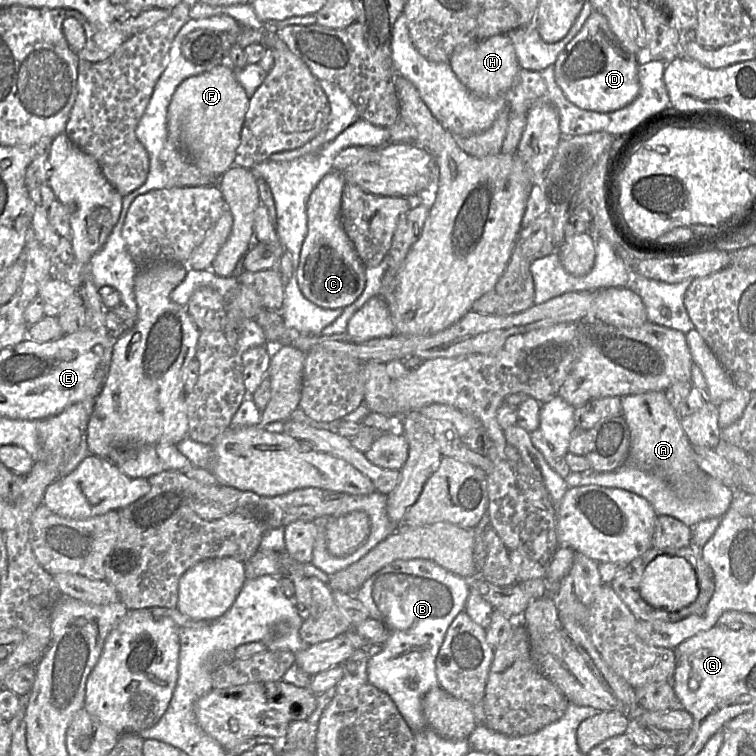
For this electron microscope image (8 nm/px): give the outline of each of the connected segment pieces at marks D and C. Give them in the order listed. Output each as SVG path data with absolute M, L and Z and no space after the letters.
M595 10L553 65L557 85L581 109L613 112L633 102L640 91L638 59L624 49L605 16Z
M332 170L312 191L307 203L308 231L297 269L297 283L303 295L314 304L329 309L352 305L366 285L366 267L341 222L345 184L342 173Z

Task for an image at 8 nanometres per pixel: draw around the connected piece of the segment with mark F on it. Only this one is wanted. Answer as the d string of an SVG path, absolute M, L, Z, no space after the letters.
M217 65L210 71L185 79L174 92L167 113L168 137L184 149L194 164L205 174L221 176L234 165L241 130L249 107L249 98L237 81L234 70Z

